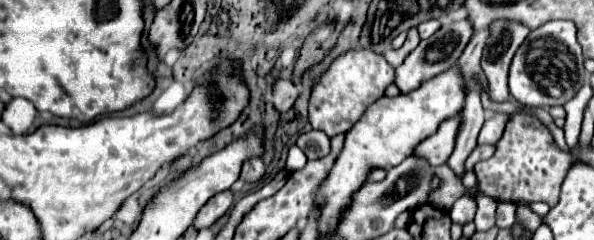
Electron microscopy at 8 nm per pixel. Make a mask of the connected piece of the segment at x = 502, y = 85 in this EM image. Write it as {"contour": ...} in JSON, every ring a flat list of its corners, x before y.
{"contour":[[492,22,488,26,488,42,482,54,482,68,490,82,490,98,492,100,508,100,508,68,514,52,528,36,530,28,520,22]]}

